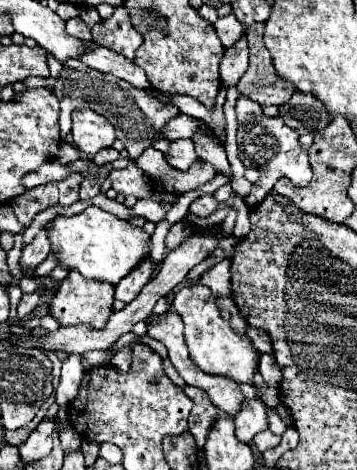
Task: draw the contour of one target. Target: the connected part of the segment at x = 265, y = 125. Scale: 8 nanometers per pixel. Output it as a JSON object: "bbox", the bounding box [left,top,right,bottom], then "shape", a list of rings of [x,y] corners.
{"bbox":[237,97,311,207],"shape":[[[239,97],[237,101],[237,143],[239,143],[239,159],[245,167],[259,169],[261,177],[259,181],[253,183],[253,189],[243,201],[247,207],[255,207],[265,199],[265,195],[273,189],[275,181],[281,177],[287,177],[293,185],[305,187],[311,181],[311,167],[307,159],[307,149],[301,147],[299,143],[299,133],[283,123],[281,117],[265,117],[261,113],[261,105]]]}

